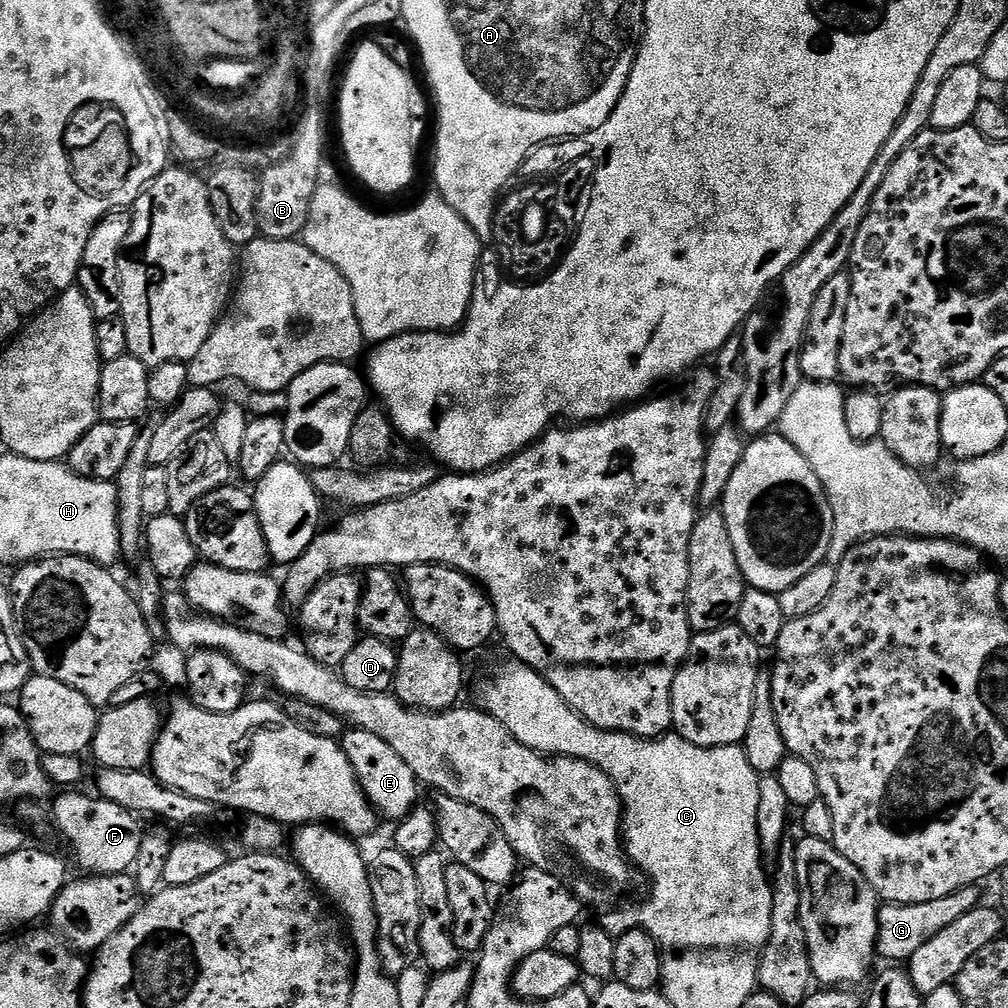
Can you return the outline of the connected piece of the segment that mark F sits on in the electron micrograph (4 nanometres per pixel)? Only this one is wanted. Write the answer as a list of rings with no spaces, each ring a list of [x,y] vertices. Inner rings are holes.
[[[64,790],[59,793],[51,801],[50,807],[52,807],[52,812],[50,808],[50,816],[52,819],[52,816],[54,819],[56,819],[56,828],[58,831],[61,832],[62,835],[65,836],[66,839],[68,839],[68,844],[70,847],[73,848],[74,851],[76,851],[76,864],[78,867],[81,868],[81,873],[84,874],[91,874],[92,876],[118,876],[124,873],[127,873],[129,869],[135,865],[136,859],[138,858],[138,850],[142,846],[142,838],[145,834],[145,829],[143,827],[140,828],[140,824],[135,815],[133,813],[128,812],[126,809],[123,809],[122,806],[115,805],[114,802],[110,802],[108,800],[101,799],[99,795],[91,794],[92,796],[87,796],[86,793],[80,792],[84,790]]]

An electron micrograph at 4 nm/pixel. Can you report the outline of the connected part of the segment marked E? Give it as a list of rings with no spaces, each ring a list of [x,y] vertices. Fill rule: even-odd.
[[[349,727],[342,737],[342,747],[350,766],[354,766],[354,776],[362,786],[368,803],[376,809],[381,817],[391,822],[404,820],[417,807],[422,785],[416,779],[414,770],[387,742],[382,742],[378,734],[370,734],[361,728]]]

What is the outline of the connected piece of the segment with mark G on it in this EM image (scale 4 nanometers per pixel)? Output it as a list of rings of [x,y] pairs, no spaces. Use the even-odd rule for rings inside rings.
[[[971,884],[954,894],[946,894],[946,898],[937,898],[935,902],[914,902],[913,904],[881,903],[878,918],[878,934],[876,935],[876,955],[884,962],[907,962],[911,956],[930,938],[942,934],[946,926],[951,926],[962,914],[970,914],[970,910],[981,907],[981,889]]]

